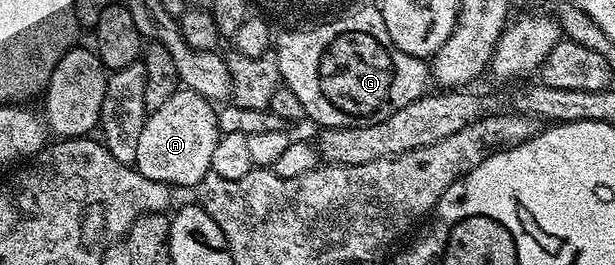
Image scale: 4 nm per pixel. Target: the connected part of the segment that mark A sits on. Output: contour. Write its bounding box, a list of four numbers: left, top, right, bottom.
[134,87,220,189]

